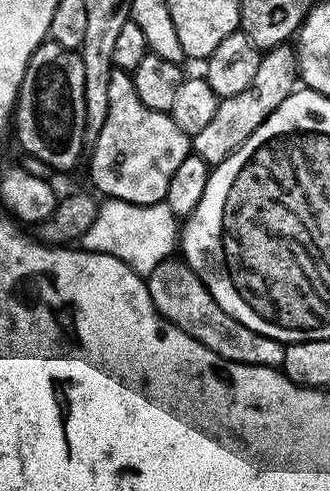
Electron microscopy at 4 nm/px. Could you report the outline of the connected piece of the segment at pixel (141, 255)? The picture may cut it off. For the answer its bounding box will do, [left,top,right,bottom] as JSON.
[81,199,181,277]

